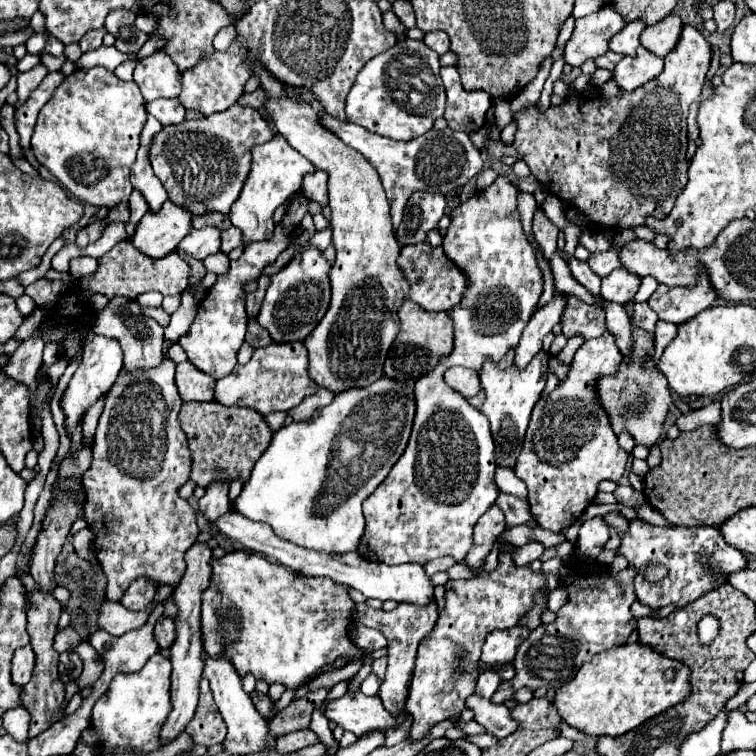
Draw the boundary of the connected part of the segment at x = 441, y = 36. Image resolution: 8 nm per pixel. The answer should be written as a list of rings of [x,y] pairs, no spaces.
[[[430,31],[424,35],[422,39],[432,51],[436,51],[438,55],[444,55],[448,49],[450,49],[450,43],[448,43],[448,35],[444,31]]]

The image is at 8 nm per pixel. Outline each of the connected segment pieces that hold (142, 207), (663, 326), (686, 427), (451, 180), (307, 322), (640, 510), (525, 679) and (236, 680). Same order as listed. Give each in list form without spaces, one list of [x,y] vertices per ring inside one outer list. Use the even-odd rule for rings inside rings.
[[[132,191],[132,195],[130,195],[130,199],[128,199],[128,203],[130,203],[130,221],[128,221],[128,225],[126,225],[126,231],[128,231],[128,235],[132,237],[132,231],[136,229],[136,223],[142,219],[142,215],[148,211],[148,203],[146,203],[146,199],[142,199],[142,195],[140,195],[140,191]]]
[[[658,320],[655,327],[655,353],[654,362],[655,367],[664,351],[664,349],[669,345],[669,343],[677,335],[677,325],[674,323]]]
[[[714,401],[702,409],[696,409],[688,415],[680,415],[676,419],[676,427],[678,431],[694,431],[702,425],[714,425],[716,421],[720,421],[720,403]]]
[[[316,107],[316,109],[318,109],[318,123],[324,129],[332,131],[336,137],[340,137],[348,147],[362,153],[372,163],[372,167],[378,171],[382,187],[388,197],[388,203],[392,207],[394,227],[400,225],[404,207],[412,193],[432,191],[432,181],[436,181],[436,191],[444,191],[448,195],[448,193],[456,191],[458,187],[466,185],[472,177],[476,177],[482,171],[482,155],[472,145],[472,141],[468,139],[466,133],[450,131],[446,127],[444,131],[432,129],[408,143],[396,143],[392,139],[370,133],[368,129],[354,125],[350,121],[340,121],[340,119],[328,115],[326,111],[322,111],[320,107]]]
[[[310,245],[304,247],[302,253],[294,255],[286,267],[282,267],[276,275],[270,277],[270,285],[266,289],[266,297],[262,301],[256,321],[260,327],[268,329],[274,343],[304,341],[320,323],[330,303],[328,271],[330,263],[324,259],[322,251]]]
[[[644,503],[642,507],[636,507],[636,513],[640,515],[640,519],[642,521],[648,521],[648,523],[652,523],[652,525],[670,525],[664,517],[662,517],[662,513],[658,513],[654,507],[650,507],[648,503]]]
[[[574,555],[566,557],[560,569],[560,583],[568,591],[568,601],[556,613],[554,623],[540,625],[518,647],[516,657],[512,661],[516,669],[516,677],[500,685],[498,693],[494,695],[496,703],[504,703],[512,699],[512,695],[520,687],[530,687],[530,689],[562,687],[576,675],[576,671],[584,661],[588,661],[592,655],[604,649],[624,645],[630,633],[634,631],[630,605],[636,601],[636,593],[634,593],[634,577],[638,575],[636,569],[628,565],[626,569],[622,569],[612,577],[610,571],[580,573],[578,569],[572,569],[572,565],[578,565],[578,559]],[[544,637],[546,637],[546,645],[542,643]]]
[[[224,653],[214,655],[214,657],[204,655],[202,677],[210,681],[214,701],[216,701],[220,713],[222,713],[224,723],[228,725],[228,735],[222,743],[224,753],[228,753],[228,755],[250,755],[250,753],[262,753],[268,747],[272,747],[272,749],[276,747],[276,737],[272,737],[272,733],[268,729],[268,721],[254,709],[250,697],[242,689],[240,675],[236,673],[236,669],[232,667],[230,659]]]

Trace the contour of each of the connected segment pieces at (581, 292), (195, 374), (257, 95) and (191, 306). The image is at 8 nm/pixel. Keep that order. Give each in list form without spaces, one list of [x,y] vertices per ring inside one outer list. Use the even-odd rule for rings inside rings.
[[[558,251],[550,257],[550,267],[552,267],[552,273],[554,273],[554,285],[556,285],[558,291],[562,291],[562,293],[572,291],[576,297],[586,299],[588,303],[596,303],[596,305],[600,305],[600,303],[594,299],[594,295],[590,295],[584,287],[580,287],[580,283],[572,277],[572,273],[568,271],[566,261],[560,257]]]
[[[188,361],[176,365],[176,387],[182,401],[212,401],[214,383],[210,375],[198,371]]]
[[[258,87],[254,93],[246,93],[244,97],[240,97],[240,101],[238,101],[238,103],[244,103],[244,105],[252,105],[252,107],[264,109],[266,99],[268,99],[268,95],[264,95],[264,93],[266,93],[266,91]]]
[[[182,293],[182,303],[172,313],[170,323],[164,329],[163,355],[165,358],[169,358],[168,348],[170,345],[176,343],[190,329],[194,317],[196,317],[196,311],[198,311],[198,307],[196,307],[194,297],[190,293]]]

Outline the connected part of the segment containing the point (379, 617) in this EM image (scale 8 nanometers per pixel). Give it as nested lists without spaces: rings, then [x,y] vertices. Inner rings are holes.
[[[358,603],[352,607],[352,617],[354,617],[354,621],[364,623],[366,627],[382,631],[384,637],[388,639],[388,669],[384,675],[384,683],[380,685],[378,697],[382,699],[384,707],[388,707],[388,711],[392,715],[400,715],[404,711],[404,705],[408,699],[408,685],[410,685],[410,679],[414,673],[414,661],[416,661],[418,645],[432,631],[432,627],[438,619],[436,603],[432,603],[432,607],[416,607],[416,605],[400,603],[394,611],[372,609],[366,603]]]

